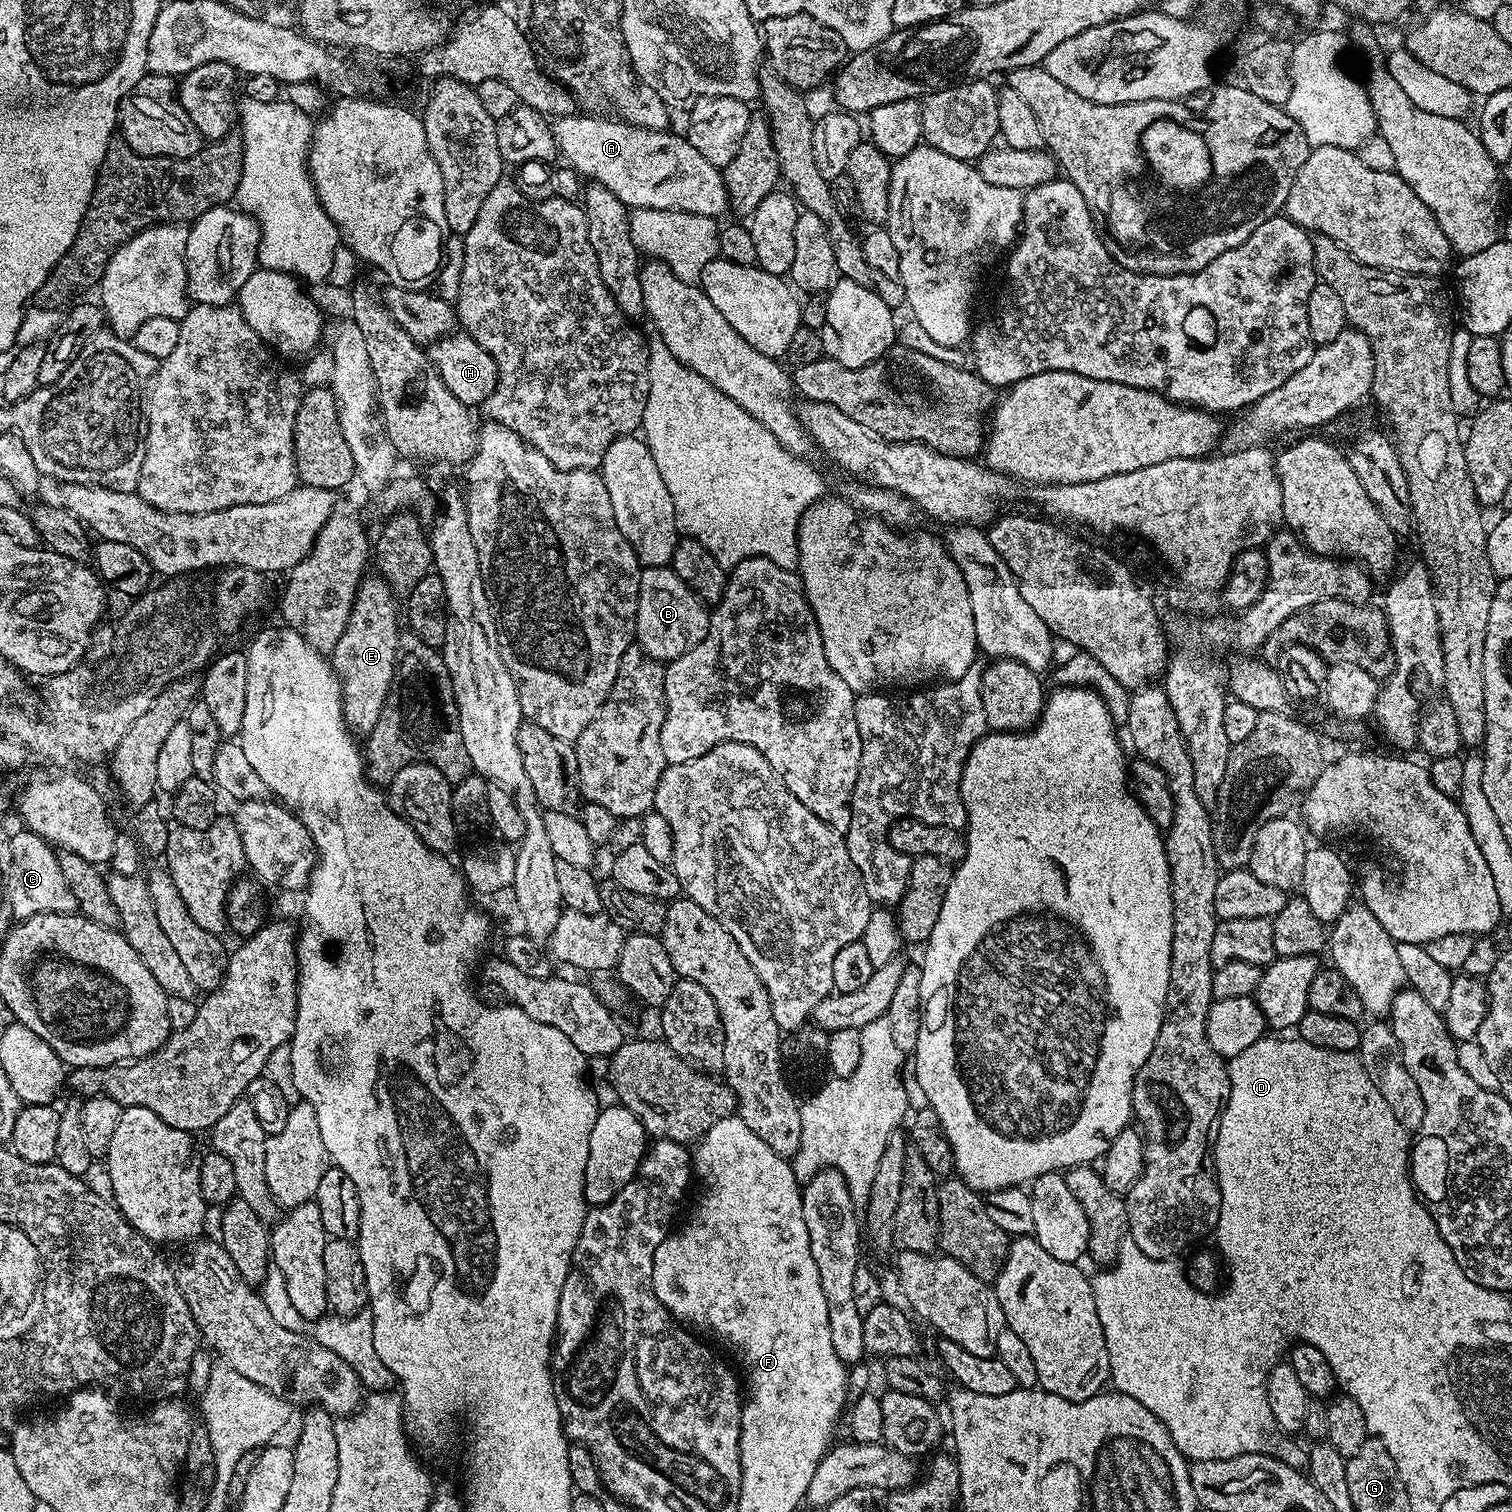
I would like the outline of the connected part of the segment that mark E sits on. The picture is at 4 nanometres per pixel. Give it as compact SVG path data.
M365 575L356 591L346 630L342 630L338 646L330 653L331 666L340 680L344 725L360 738L368 737L374 730L374 722L378 722L378 714L382 714L394 678L396 648L402 631L401 625L396 625L395 602L393 590L383 576Z

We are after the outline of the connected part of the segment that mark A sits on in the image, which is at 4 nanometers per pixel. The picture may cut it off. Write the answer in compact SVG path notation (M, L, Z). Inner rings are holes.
M584 114L588 116L555 117L552 133L556 139L556 146L561 157L565 156L567 163L580 173L581 177L589 178L595 183L606 186L610 194L617 196L630 210L654 208L660 211L676 209L689 212L692 215L702 215L720 218L725 211L729 211L728 195L724 186L724 173L715 168L694 146L690 146L687 135L675 136L672 130L659 132L649 128L639 128L633 124L625 124L619 118L603 120L600 114Z

